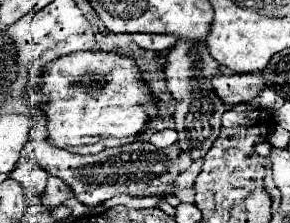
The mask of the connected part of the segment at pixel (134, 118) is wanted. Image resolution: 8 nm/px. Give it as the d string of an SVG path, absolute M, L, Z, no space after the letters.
M81 51L63 59L55 59L47 63L37 87L41 87L41 91L47 93L47 107L43 105L43 109L47 113L49 141L55 147L67 149L71 153L99 153L107 147L119 147L129 141L135 141L145 131L143 127L157 115L157 99L151 97L149 87L143 83L137 63L133 61L133 57L117 53Z

